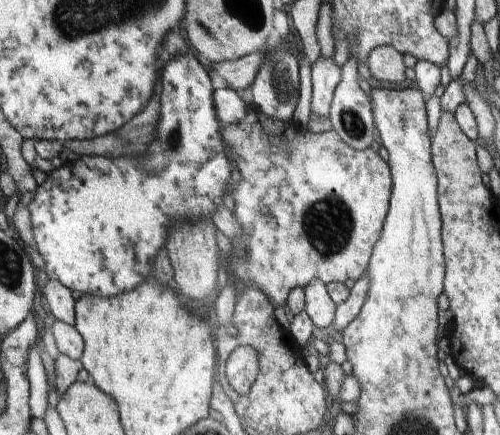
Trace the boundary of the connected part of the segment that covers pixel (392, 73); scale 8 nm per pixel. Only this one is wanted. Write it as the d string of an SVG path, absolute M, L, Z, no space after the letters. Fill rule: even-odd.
M382 45L372 49L367 58L371 76L378 80L401 83L406 80L403 55L392 46Z

